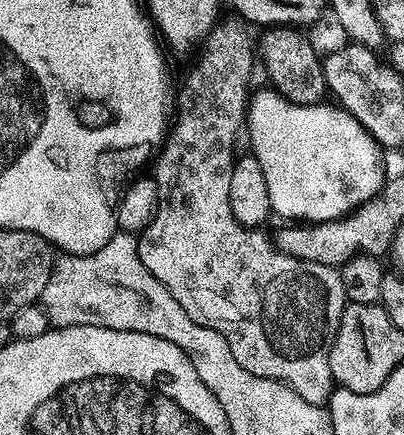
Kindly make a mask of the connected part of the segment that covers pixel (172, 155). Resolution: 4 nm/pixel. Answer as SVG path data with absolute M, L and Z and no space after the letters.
M239 17L221 18L212 27L212 32L208 38L203 40L199 48L200 56L196 59L196 64L188 71L188 76L184 79L184 88L179 88L178 96L174 101L174 124L171 126L170 134L164 142L162 150L159 152L160 160L156 163L154 178L158 185L158 205L156 206L156 216L152 218L150 225L139 236L138 253L142 257L142 265L150 269L152 276L186 309L186 313L198 325L206 329L214 329L214 333L222 333L226 337L226 345L230 345L230 353L234 353L234 361L242 365L250 373L258 377L267 379L278 379L281 383L287 383L293 387L301 397L311 403L321 405L329 402L334 391L334 380L330 369L330 353L332 352L332 342L336 340L336 334L340 324L344 321L344 309L346 306L346 296L344 294L343 274L335 267L326 265L314 265L310 261L298 261L294 257L286 257L280 251L274 249L271 238L263 235L263 230L242 226L234 217L230 209L230 173L234 162L232 146L236 143L236 134L241 134L246 123L246 112L250 102L250 90L248 82L252 79L252 55L254 59L254 47L252 51L252 39L248 36L249 24Z

